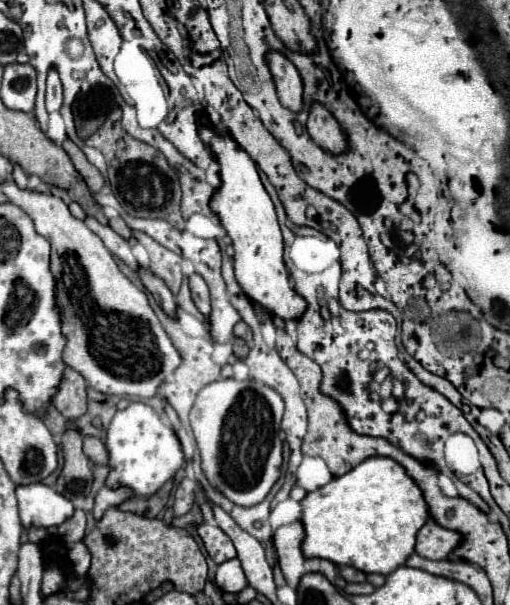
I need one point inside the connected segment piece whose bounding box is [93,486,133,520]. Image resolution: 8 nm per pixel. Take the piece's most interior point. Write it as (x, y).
(107, 496)

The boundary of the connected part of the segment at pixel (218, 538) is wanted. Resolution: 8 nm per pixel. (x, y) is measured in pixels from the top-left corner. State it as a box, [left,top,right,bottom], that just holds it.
[199,524,235,564]

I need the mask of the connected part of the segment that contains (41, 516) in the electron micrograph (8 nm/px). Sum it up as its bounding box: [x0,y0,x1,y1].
[17,482,75,530]

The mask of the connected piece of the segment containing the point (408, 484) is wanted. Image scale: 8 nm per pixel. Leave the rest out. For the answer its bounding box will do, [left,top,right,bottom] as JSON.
[303,456,429,576]

